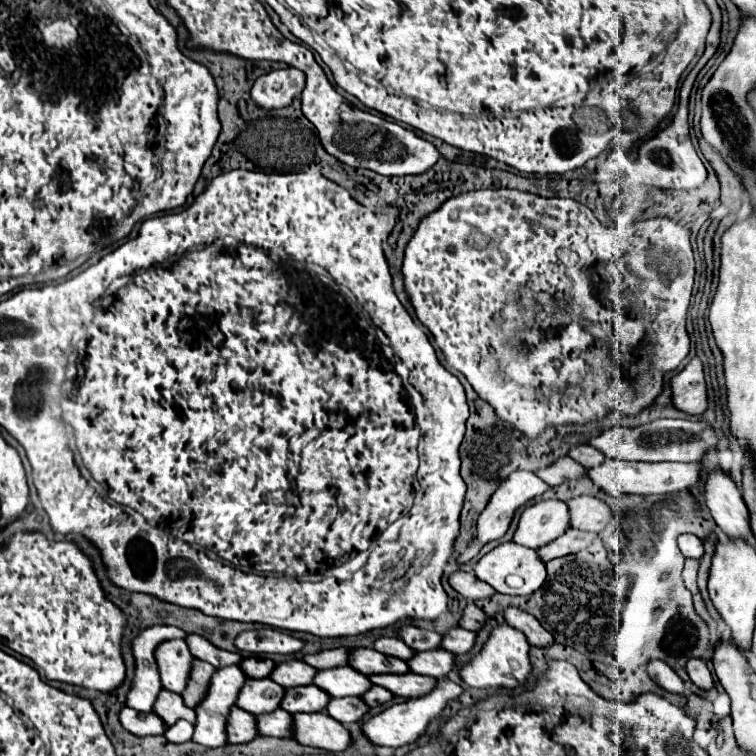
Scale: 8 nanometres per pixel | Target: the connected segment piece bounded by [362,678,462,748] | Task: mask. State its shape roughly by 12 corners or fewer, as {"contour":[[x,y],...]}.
{"contour":[[436,678],[434,688],[362,724],[374,746],[398,748],[426,724],[462,686]]}

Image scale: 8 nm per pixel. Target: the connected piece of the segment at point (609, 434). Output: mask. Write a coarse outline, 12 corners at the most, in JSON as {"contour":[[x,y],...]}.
{"contour":[[706,422],[612,426],[588,442],[606,458],[698,462],[718,436]]}

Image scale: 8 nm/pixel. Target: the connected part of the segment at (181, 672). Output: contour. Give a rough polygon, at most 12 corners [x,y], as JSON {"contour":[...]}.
{"contour":[[184,640],[156,648],[164,690],[182,692],[194,656]]}

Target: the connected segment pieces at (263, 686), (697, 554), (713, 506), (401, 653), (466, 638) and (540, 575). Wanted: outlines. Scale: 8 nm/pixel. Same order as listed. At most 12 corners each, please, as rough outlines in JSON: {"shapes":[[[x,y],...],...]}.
{"shapes":[[[248,678],[236,706],[258,716],[280,706],[284,688]],[[680,534],[678,546],[686,558],[702,558],[702,540],[694,534]],[[712,470],[704,500],[730,536],[750,536],[748,508],[734,480]],[[378,638],[374,648],[408,660],[414,654],[400,638]],[[452,628],[440,648],[464,654],[474,646],[474,632]],[[504,542],[474,564],[500,594],[526,596],[546,578],[532,548]]]}

